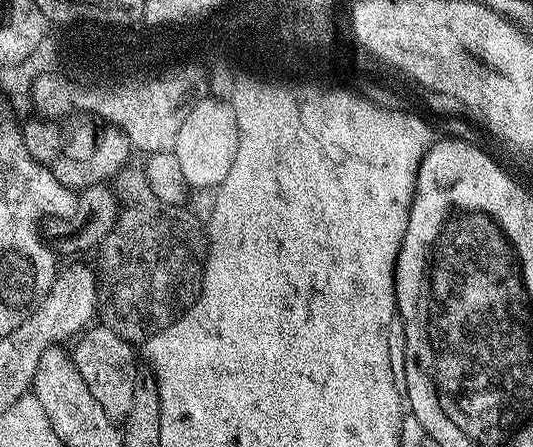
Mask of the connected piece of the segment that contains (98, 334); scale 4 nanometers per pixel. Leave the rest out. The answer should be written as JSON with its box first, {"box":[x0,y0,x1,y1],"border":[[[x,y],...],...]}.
{"box":[71,326,138,421],"border":[[[96,326],[85,330],[79,336],[80,344],[77,345],[76,351],[71,352],[71,357],[76,362],[78,373],[82,373],[82,381],[86,381],[89,393],[95,397],[98,405],[102,405],[108,420],[122,421],[130,413],[138,386],[136,355],[132,352],[135,350],[133,344],[118,337],[118,333],[114,333],[109,327]]]}

